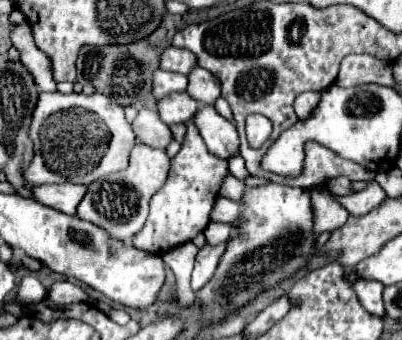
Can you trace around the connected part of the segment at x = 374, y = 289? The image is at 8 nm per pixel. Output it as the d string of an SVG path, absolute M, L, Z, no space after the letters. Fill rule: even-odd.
M352 276L352 284L356 288L356 294L360 296L360 302L364 304L364 308L376 316L386 316L384 310L384 302L382 302L382 284L368 284L368 280L356 280L356 276Z

